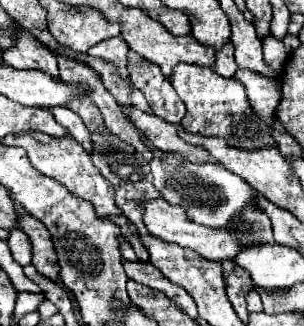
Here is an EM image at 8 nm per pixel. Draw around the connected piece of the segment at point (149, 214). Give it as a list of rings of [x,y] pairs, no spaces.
[[[162,197],[140,203],[140,207],[144,209],[144,225],[148,227],[148,231],[154,237],[160,237],[164,241],[194,249],[196,253],[200,253],[206,259],[212,261],[220,261],[220,259],[232,259],[244,245],[254,245],[256,241],[266,241],[266,243],[274,243],[272,239],[272,227],[268,221],[268,215],[262,213],[262,209],[258,207],[248,207],[244,211],[244,215],[240,219],[234,219],[234,225],[230,229],[210,229],[204,225],[196,225],[192,221],[188,221],[184,207],[174,207],[168,205]]]

